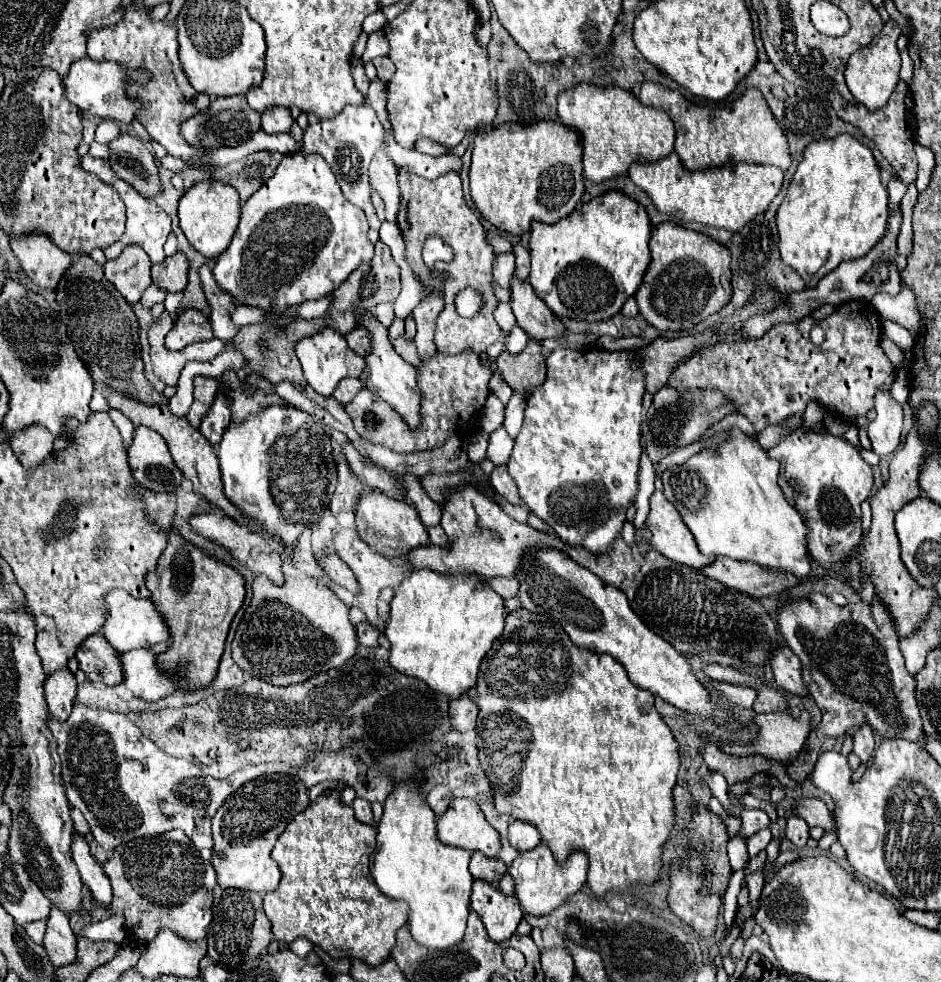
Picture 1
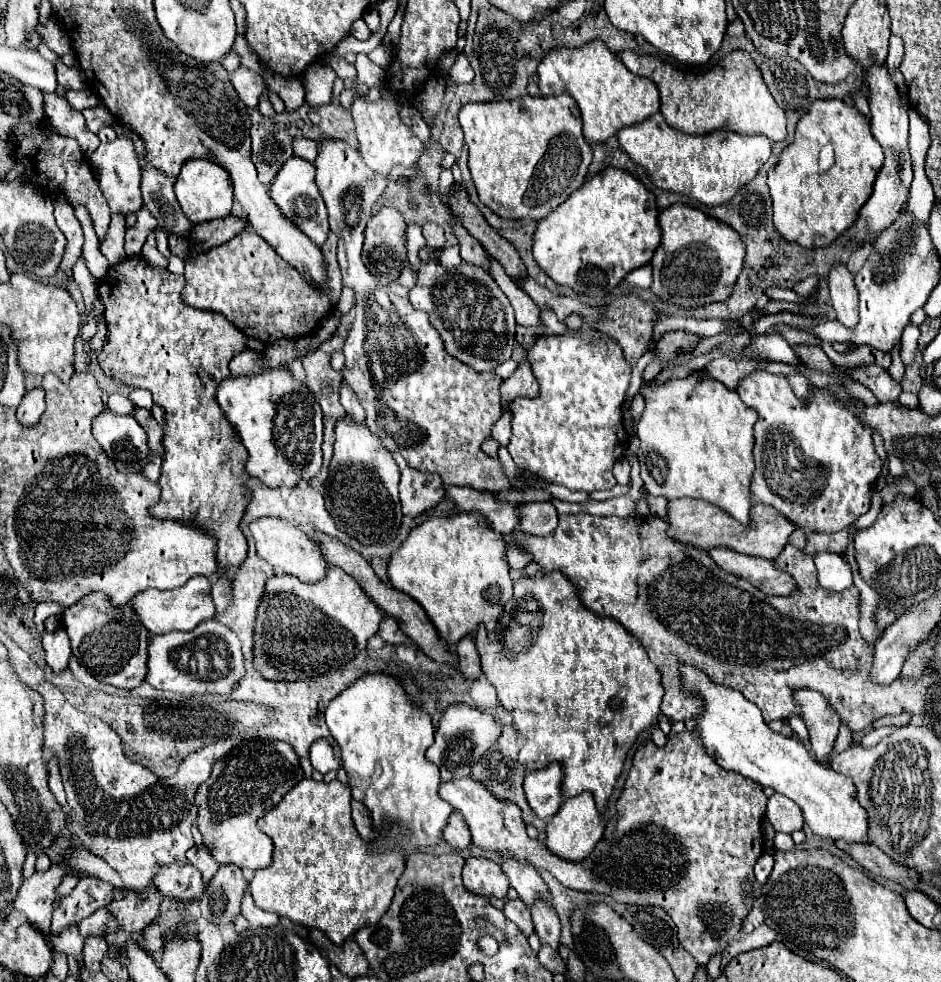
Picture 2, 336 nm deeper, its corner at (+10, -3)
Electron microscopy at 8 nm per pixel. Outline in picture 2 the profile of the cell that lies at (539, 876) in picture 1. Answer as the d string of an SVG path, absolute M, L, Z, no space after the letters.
M582 792L578 796L572 796L570 800L562 802L562 808L546 826L544 842L546 842L548 850L554 852L556 856L570 860L570 862L580 862L594 850L596 842L602 838L604 826L606 826L606 818L604 818L604 814L598 812L592 794Z

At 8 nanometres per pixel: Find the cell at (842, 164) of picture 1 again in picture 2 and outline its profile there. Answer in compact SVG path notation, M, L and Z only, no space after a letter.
M838 98L814 100L814 104L796 124L794 142L782 150L778 164L768 172L776 230L786 240L798 242L808 250L832 244L838 236L844 234L844 230L848 230L856 222L862 204L866 204L866 200L870 198L882 162L882 146L878 146L878 142L870 136L868 118L856 106L848 106Z

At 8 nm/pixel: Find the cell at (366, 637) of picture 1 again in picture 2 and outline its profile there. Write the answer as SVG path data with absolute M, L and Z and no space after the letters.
M394 618L382 620L380 632L382 632L382 640L388 644L410 644L410 638L400 630L400 626Z

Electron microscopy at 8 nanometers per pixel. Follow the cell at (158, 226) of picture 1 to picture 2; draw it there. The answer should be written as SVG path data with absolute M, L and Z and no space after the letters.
M118 136L112 142L104 142L98 146L98 150L90 156L90 168L94 168L94 176L102 188L104 198L110 204L112 212L138 212L142 208L142 196L140 196L140 180L142 170L138 162L138 154L132 146L132 142L124 136Z

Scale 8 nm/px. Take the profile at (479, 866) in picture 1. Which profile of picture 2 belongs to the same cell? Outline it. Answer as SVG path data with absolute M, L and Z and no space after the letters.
M454 810L450 814L450 820L446 824L446 832L444 834L444 840L454 848L454 850L464 850L470 842L472 842L472 836L470 836L470 830L468 830L468 824L462 820L460 812Z

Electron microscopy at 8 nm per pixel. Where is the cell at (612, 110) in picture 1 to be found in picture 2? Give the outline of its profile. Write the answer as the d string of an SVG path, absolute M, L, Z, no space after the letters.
M592 40L578 48L556 48L546 52L538 64L538 86L542 96L556 96L568 92L576 98L582 122L584 136L592 142L604 142L614 136L620 128L632 126L646 120L660 110L660 92L656 84L644 76L634 76L622 64L622 60L608 50L602 40Z

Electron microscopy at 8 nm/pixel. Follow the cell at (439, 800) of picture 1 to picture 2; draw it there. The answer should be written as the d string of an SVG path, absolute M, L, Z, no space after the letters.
M462 702L452 704L444 712L444 716L436 728L436 740L426 750L426 758L440 768L442 782L454 780L454 778L464 778L464 776L470 776L472 764L478 762L478 758L496 744L500 734L502 734L502 726L494 720L492 714L480 712L478 708L472 708Z

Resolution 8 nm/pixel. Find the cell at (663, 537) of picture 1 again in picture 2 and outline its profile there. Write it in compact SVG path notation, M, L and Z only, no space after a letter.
M672 500L668 506L666 520L670 524L668 534L684 544L692 544L702 550L726 546L740 554L758 556L766 560L774 560L786 546L790 534L794 532L794 524L790 524L790 520L786 520L782 514L774 512L774 508L762 502L750 508L750 524L738 524L738 520L726 516L726 512L722 512L718 506L706 504L704 500Z

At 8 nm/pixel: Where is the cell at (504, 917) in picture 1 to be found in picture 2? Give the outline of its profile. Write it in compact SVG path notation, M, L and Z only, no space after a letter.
M468 858L462 870L462 878L466 888L480 896L504 898L510 884L502 868L490 858Z

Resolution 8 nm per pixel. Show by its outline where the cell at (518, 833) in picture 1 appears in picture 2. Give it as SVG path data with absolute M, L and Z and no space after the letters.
M558 762L534 770L524 778L526 800L540 818L554 816L564 800L562 796L562 766Z

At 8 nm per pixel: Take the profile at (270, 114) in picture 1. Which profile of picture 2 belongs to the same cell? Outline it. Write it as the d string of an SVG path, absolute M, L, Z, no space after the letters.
M240 66L238 70L234 70L230 74L230 80L232 80L232 86L236 88L240 100L248 106L248 108L254 108L258 106L258 100L260 100L260 94L262 90L266 88L262 76L250 68L244 68Z

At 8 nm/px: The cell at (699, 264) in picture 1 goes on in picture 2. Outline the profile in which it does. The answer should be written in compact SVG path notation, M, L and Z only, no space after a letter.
M680 202L660 210L658 220L662 228L662 242L650 262L654 268L652 292L662 302L680 308L724 302L732 294L746 254L746 248L734 228Z

